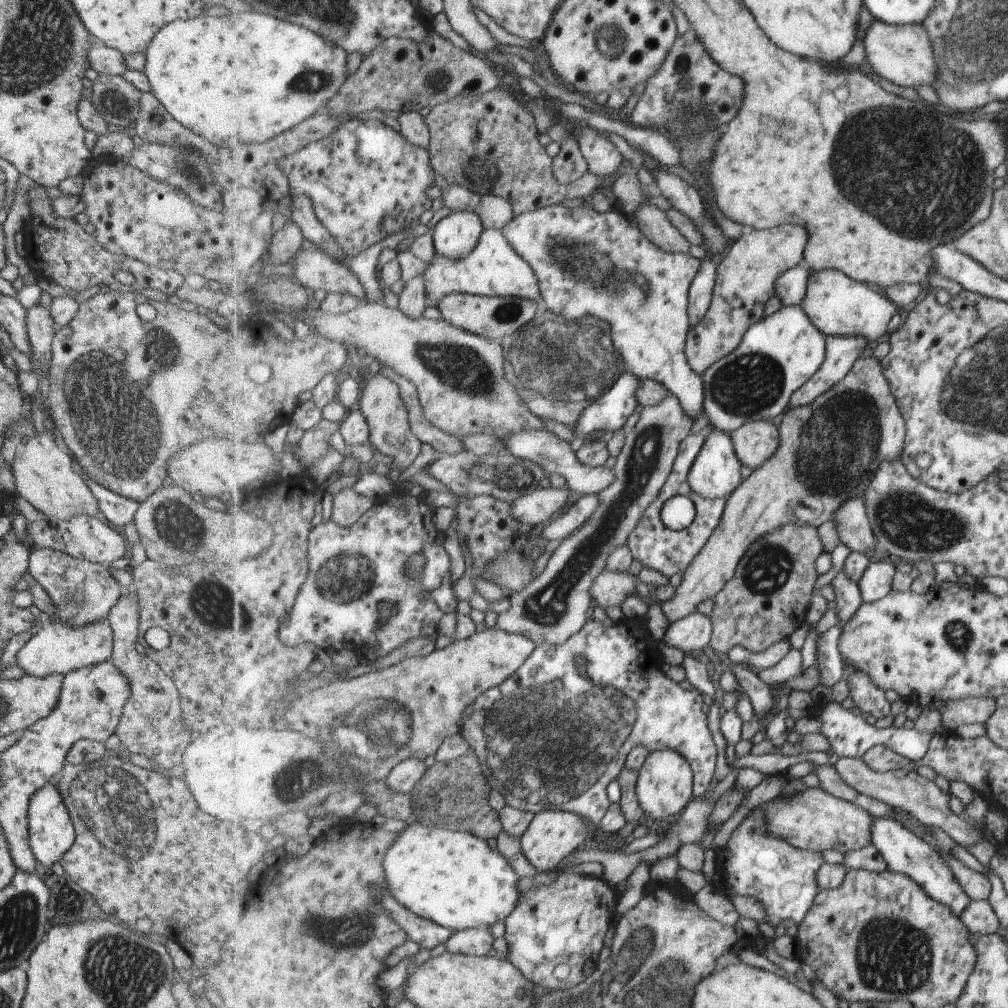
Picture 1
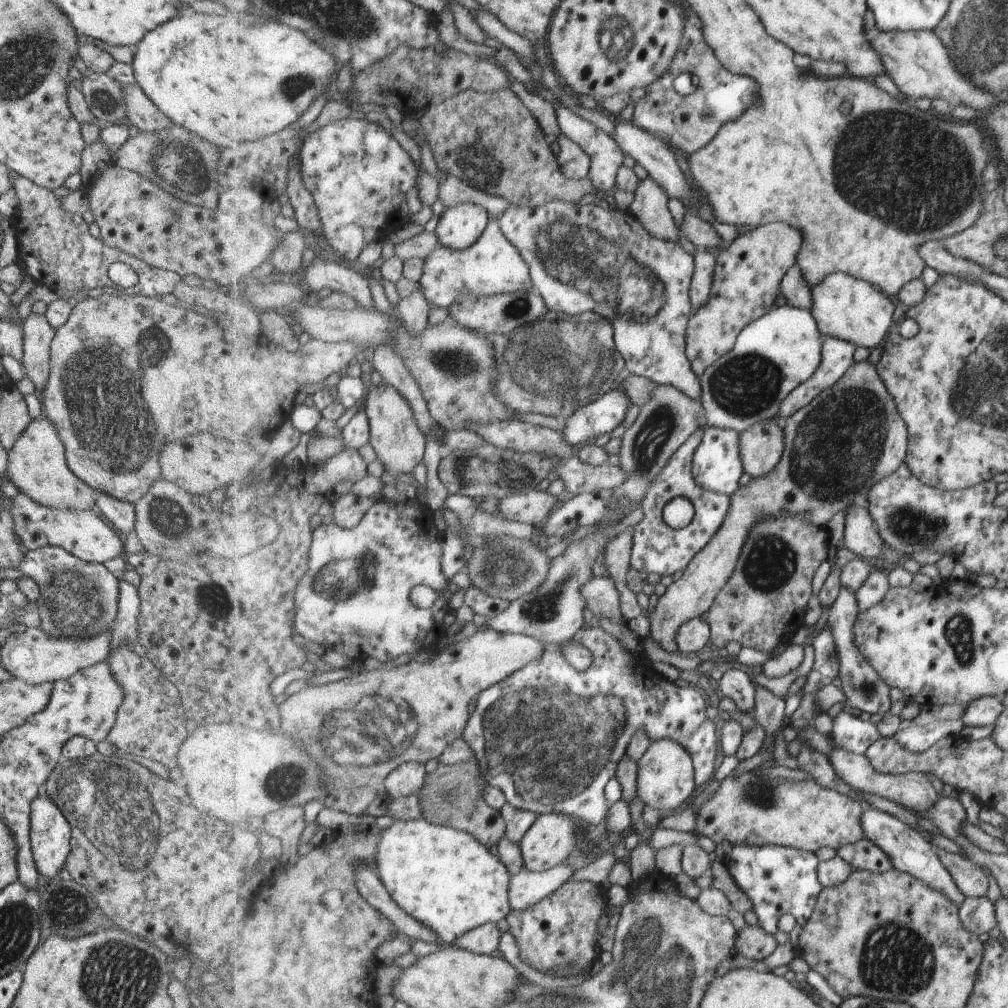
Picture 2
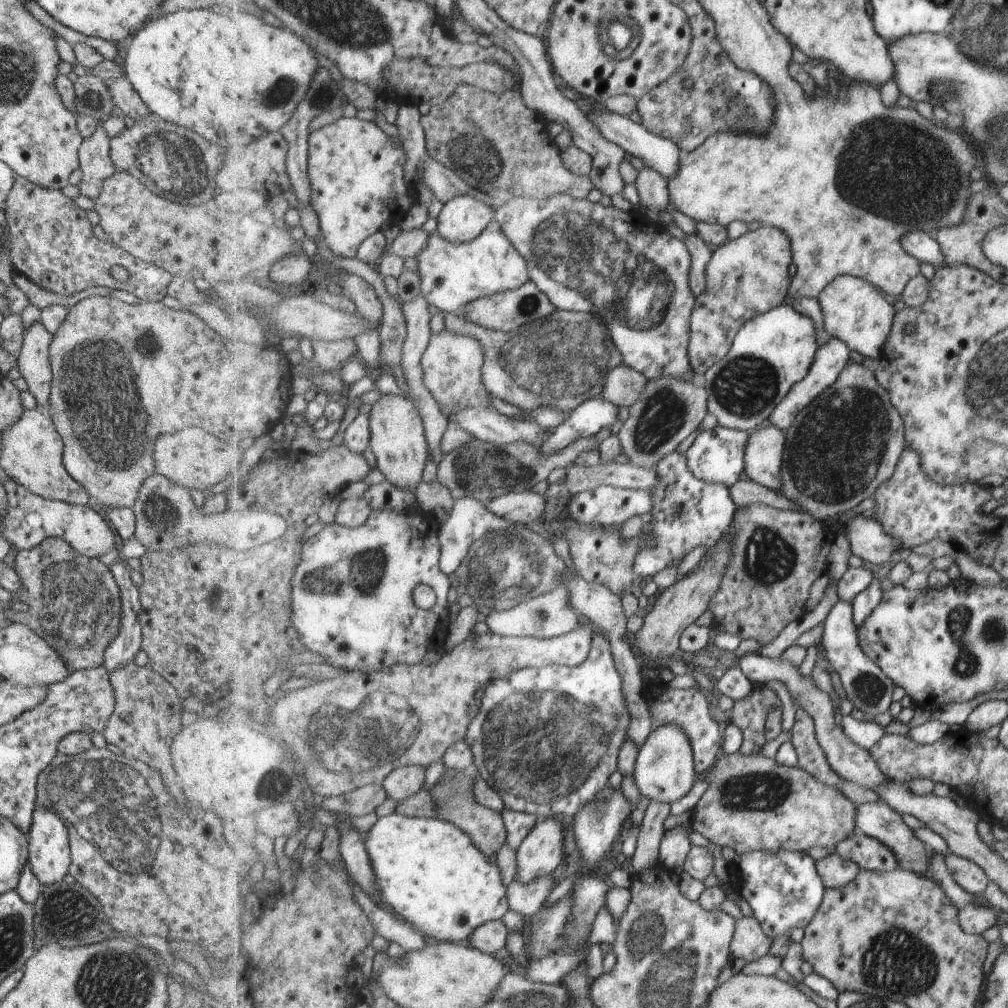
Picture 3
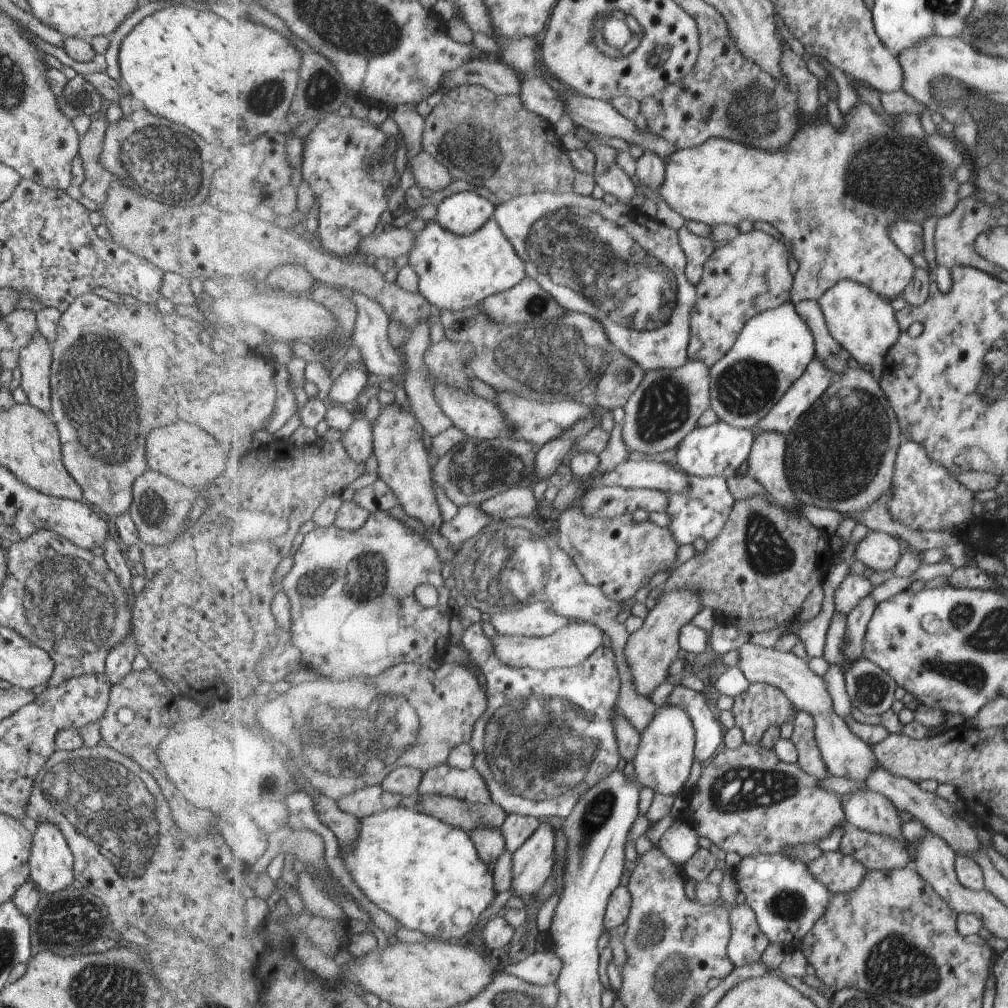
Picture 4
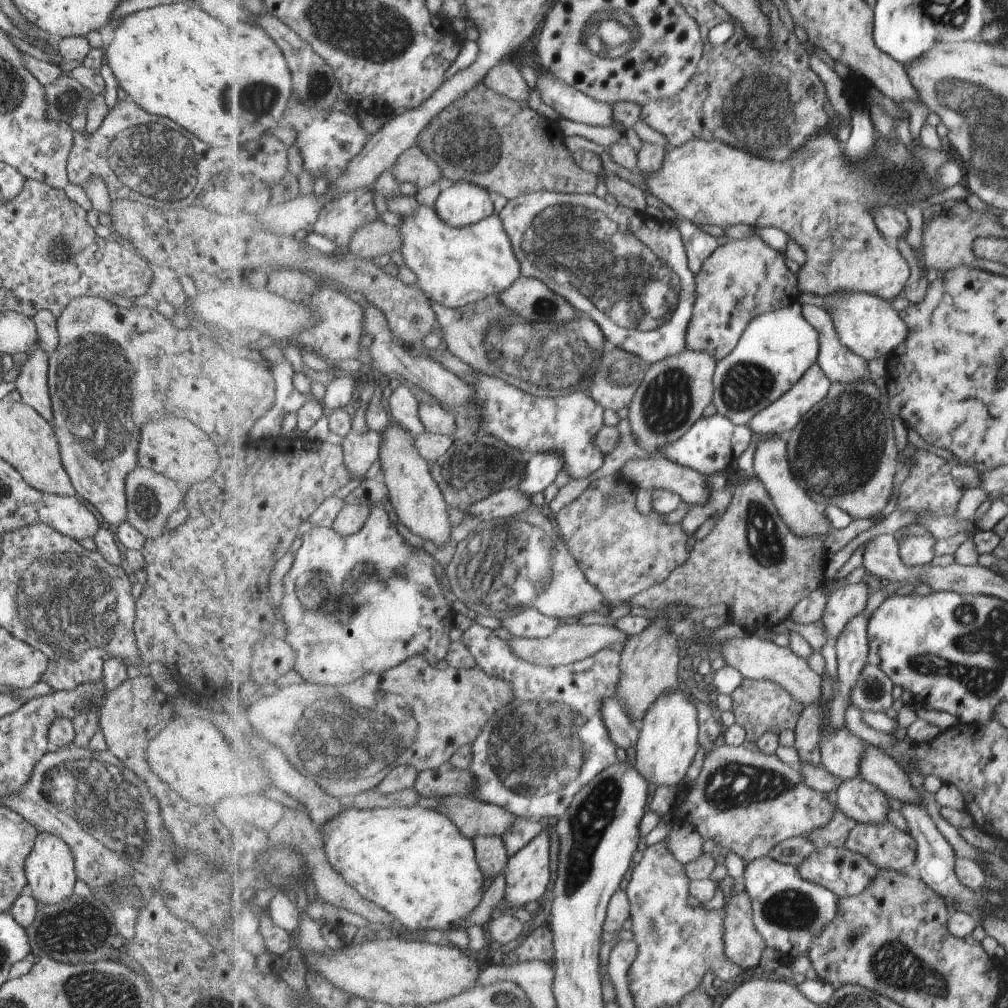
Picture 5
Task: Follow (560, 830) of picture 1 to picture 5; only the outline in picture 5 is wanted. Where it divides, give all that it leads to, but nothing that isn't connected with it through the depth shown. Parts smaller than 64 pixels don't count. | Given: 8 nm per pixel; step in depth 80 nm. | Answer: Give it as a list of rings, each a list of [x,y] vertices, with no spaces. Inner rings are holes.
[[[542,830],[525,848],[510,857],[506,868],[507,906],[528,908],[539,900],[551,882],[549,832]]]

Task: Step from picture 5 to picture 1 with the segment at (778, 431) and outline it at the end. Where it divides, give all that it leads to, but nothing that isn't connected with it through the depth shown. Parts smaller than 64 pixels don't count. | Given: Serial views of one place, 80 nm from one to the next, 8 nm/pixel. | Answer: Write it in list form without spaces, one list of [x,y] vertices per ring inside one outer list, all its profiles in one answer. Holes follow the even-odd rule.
[[[828,336],[827,359],[823,362],[822,369],[793,394],[790,407],[811,405],[819,396],[842,382],[853,369],[855,362],[872,347],[865,336]]]

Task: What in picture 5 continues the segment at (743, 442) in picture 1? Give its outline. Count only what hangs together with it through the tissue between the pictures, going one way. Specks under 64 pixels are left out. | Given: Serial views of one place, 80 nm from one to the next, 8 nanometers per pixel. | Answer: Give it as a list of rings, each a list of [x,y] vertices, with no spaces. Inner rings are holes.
[[[772,436],[763,439],[756,446],[754,458],[756,476],[766,486],[785,522],[794,530],[796,535],[825,538],[829,528],[831,528],[831,522],[821,509],[821,505],[817,504],[801,484],[795,480],[791,472],[788,454],[787,437]]]

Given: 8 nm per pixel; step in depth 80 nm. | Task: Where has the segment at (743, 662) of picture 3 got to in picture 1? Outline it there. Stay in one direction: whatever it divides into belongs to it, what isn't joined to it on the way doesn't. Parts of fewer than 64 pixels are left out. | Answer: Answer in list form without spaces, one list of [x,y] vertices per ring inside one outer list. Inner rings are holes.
[[[841,757],[835,769],[839,772],[842,780],[860,794],[881,800],[887,805],[899,808],[912,816],[922,825],[931,825],[941,828],[947,836],[955,841],[959,846],[967,847],[981,842],[980,830],[974,830],[965,818],[951,814],[946,802],[949,801],[950,794],[944,794],[931,780],[919,776],[916,771],[877,771],[867,765],[863,757]]]

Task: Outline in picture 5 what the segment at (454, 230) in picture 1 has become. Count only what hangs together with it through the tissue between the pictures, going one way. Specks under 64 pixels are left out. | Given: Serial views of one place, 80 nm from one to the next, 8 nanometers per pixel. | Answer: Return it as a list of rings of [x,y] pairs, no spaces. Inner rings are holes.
[[[469,180],[444,185],[435,206],[438,215],[457,228],[475,225],[495,214],[492,192]]]

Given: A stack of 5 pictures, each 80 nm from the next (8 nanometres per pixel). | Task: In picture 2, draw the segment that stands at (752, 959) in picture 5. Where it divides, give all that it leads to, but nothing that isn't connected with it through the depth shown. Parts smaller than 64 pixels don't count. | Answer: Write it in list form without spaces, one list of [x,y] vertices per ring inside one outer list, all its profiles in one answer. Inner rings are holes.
[[[747,926],[738,933],[735,952],[760,963],[769,958],[777,946],[777,940],[765,929]]]

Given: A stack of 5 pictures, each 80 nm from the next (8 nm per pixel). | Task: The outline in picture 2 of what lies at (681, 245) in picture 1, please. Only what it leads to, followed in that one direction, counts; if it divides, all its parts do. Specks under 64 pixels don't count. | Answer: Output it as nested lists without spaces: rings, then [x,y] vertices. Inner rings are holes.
[[[648,176],[641,180],[636,194],[629,203],[628,211],[636,214],[639,222],[642,222],[655,238],[677,243],[683,232],[680,226],[675,224],[673,214],[669,212],[667,206],[669,198],[668,192],[663,190],[662,185]]]

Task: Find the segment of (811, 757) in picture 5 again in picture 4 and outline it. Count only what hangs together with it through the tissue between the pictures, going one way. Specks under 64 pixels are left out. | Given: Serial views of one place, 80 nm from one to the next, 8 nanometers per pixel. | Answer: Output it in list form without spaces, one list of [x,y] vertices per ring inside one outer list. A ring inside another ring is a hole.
[[[799,710],[792,723],[793,730],[789,739],[797,748],[797,765],[812,777],[817,777],[821,781],[828,779],[831,774],[818,745],[814,716],[807,711]]]

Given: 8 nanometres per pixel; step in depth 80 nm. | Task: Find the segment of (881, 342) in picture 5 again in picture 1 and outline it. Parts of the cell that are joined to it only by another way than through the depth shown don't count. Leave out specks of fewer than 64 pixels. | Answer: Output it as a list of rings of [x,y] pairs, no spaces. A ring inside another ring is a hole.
[[[829,268],[819,270],[819,272],[811,270],[807,296],[805,296],[801,307],[822,334],[827,334],[827,336],[865,336],[869,345],[875,345],[890,335],[889,322],[895,314],[901,312],[901,308],[896,306],[895,302],[892,302],[887,296],[875,292],[873,288],[869,288],[865,282],[854,280],[841,270],[829,270]]]

